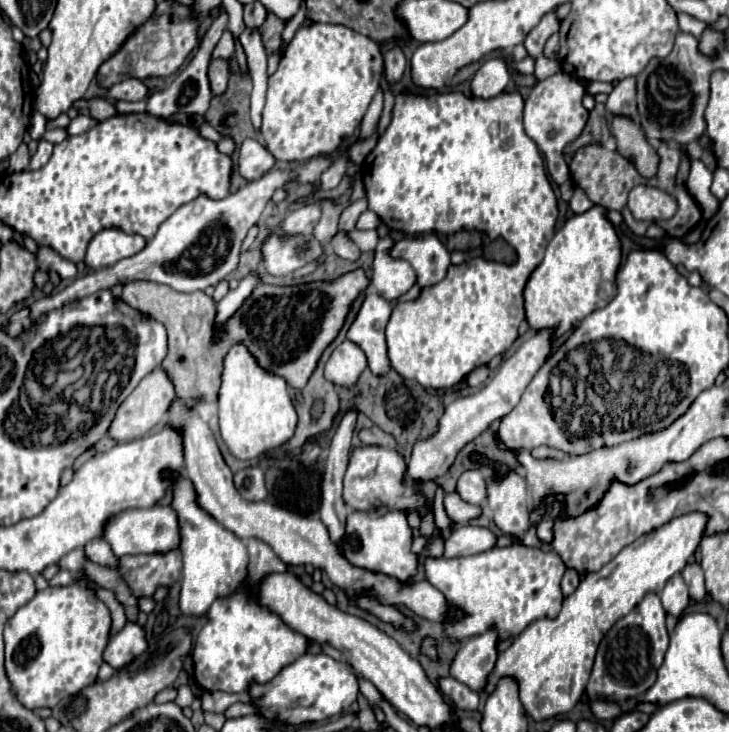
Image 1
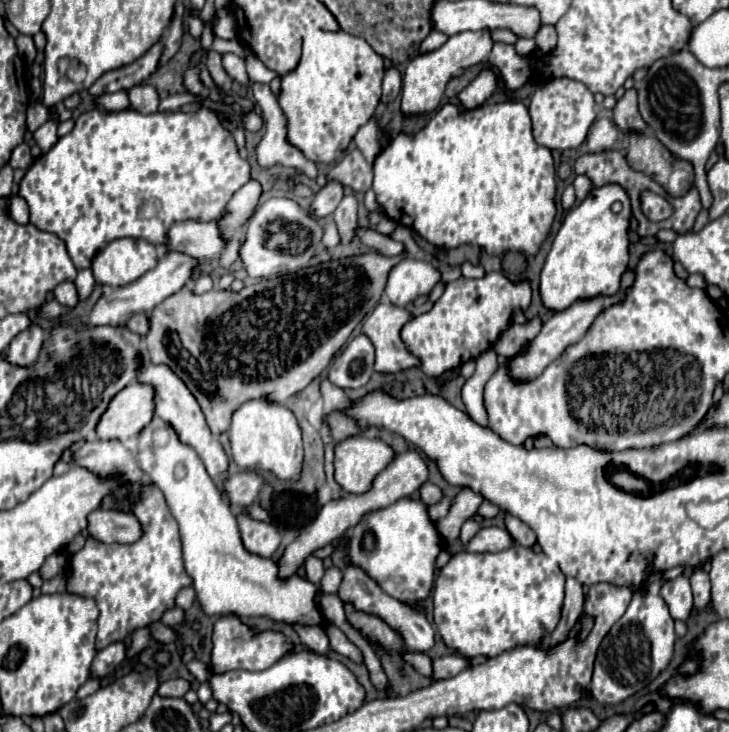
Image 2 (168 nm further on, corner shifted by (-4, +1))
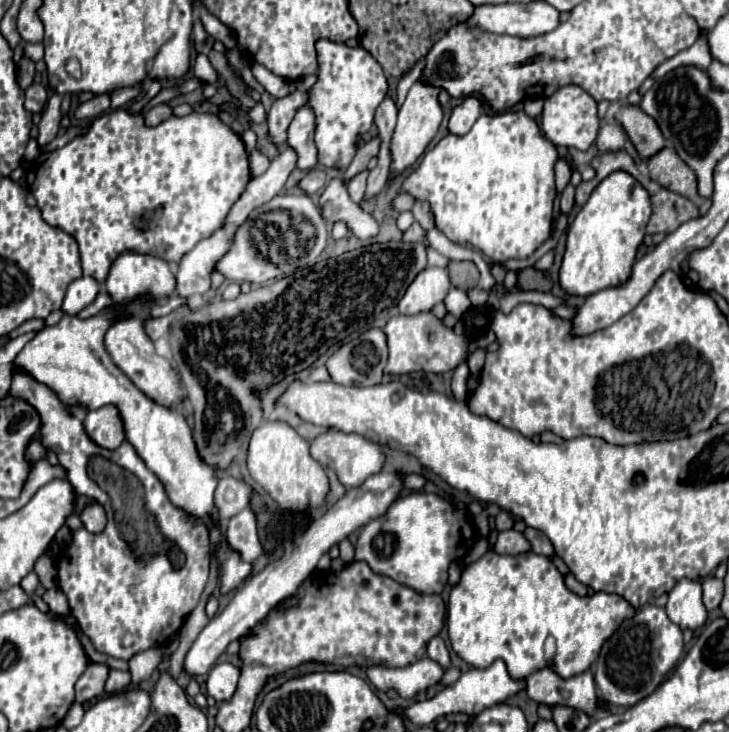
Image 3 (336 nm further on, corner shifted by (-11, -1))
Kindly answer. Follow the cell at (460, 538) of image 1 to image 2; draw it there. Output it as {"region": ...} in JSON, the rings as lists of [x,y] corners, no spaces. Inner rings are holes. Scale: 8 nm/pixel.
{"region":[[[484,526],[468,544],[468,552],[500,552],[514,544],[508,530],[498,526]]]}

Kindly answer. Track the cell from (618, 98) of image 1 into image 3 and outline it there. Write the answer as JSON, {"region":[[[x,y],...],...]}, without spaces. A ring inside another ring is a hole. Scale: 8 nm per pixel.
{"region":[[[621,106],[619,112],[615,114],[615,118],[623,124],[637,154],[643,160],[647,160],[649,156],[653,156],[655,152],[659,152],[665,146],[659,126],[639,106]]]}

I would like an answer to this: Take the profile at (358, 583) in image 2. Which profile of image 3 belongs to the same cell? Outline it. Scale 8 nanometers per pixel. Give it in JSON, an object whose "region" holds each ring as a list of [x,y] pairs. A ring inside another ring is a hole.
{"region":[[[433,636],[427,644],[427,656],[431,660],[435,660],[437,664],[441,664],[443,668],[449,666],[449,652],[447,652],[447,646],[445,642],[441,640],[441,636]]]}

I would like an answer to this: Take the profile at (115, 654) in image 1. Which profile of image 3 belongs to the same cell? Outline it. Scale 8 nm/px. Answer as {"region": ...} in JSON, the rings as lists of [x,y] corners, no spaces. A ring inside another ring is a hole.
{"region":[[[89,664],[85,674],[75,684],[77,702],[83,704],[83,702],[89,702],[91,698],[99,696],[103,692],[103,688],[105,688],[107,676],[109,676],[109,666],[105,666],[105,664]]]}

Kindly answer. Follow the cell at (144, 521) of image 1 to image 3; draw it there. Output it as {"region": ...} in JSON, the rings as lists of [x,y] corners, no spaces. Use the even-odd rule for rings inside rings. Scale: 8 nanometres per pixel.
{"region":[[[99,504],[87,506],[87,508],[81,512],[81,516],[79,516],[79,518],[83,520],[85,528],[87,528],[89,532],[93,532],[93,534],[99,534],[99,532],[103,532],[103,530],[105,530],[107,516],[105,516],[103,506],[99,506]]]}

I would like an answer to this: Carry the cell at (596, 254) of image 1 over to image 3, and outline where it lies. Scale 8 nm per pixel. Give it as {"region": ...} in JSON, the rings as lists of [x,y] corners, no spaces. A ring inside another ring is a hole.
{"region":[[[623,170],[609,174],[569,224],[565,254],[559,268],[563,292],[571,296],[591,296],[599,290],[625,284],[631,278],[635,254],[643,242],[649,216],[651,202],[647,190]]]}

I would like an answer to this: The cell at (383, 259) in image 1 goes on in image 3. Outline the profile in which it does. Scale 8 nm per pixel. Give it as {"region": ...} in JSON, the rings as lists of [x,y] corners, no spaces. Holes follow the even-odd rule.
{"region":[[[431,268],[421,270],[415,280],[409,284],[407,292],[399,300],[401,314],[419,314],[431,310],[435,304],[443,302],[451,288],[451,280],[447,268]]]}

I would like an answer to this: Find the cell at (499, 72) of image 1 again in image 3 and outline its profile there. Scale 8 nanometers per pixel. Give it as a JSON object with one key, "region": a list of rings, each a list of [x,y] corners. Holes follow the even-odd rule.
{"region":[[[467,96],[463,98],[463,102],[453,110],[451,120],[449,120],[449,132],[453,134],[465,134],[467,130],[471,130],[471,126],[475,124],[475,120],[481,116],[481,100],[477,96]]]}

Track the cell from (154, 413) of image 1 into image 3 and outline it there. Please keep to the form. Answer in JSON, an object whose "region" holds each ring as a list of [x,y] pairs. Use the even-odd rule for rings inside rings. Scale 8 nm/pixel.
{"region":[[[113,404],[87,412],[85,430],[95,444],[107,450],[115,450],[125,440],[123,418],[119,414],[119,408]]]}

